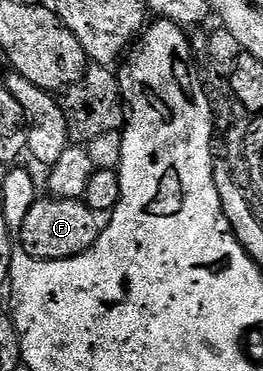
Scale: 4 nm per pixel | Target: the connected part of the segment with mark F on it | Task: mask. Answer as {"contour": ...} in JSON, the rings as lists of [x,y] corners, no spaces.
{"contour":[[[37,198],[36,204],[30,209],[26,221],[22,224],[18,243],[23,254],[29,259],[62,261],[73,259],[90,250],[98,241],[102,230],[102,223],[97,213],[79,199],[47,198]]]}

